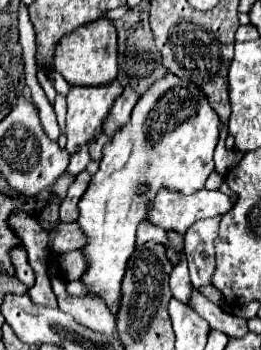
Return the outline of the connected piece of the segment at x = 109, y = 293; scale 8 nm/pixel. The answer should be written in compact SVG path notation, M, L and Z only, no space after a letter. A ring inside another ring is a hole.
M168 73L140 97L132 111L130 123L124 125L104 147L100 169L96 175L92 175L92 181L78 203L78 225L86 237L86 243L82 247L86 271L80 281L84 283L90 295L98 295L108 307L118 301L126 261L136 249L136 229L142 221L146 221L150 203L154 201L156 193L164 187L172 187L172 191L180 191L184 195L190 195L204 187L208 175L214 171L212 155L218 143L218 133L220 121L216 111L208 105L204 91L190 81L182 81L180 77Z

